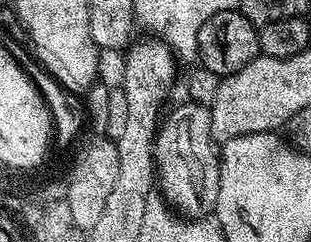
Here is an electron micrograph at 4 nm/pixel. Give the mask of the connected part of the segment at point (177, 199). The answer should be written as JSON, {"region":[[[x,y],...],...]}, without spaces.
{"region":[[[183,100],[169,114],[162,119],[155,138],[158,185],[161,190],[163,186],[166,201],[180,215],[206,218],[215,209],[219,191],[220,151],[211,137],[211,107]]]}

